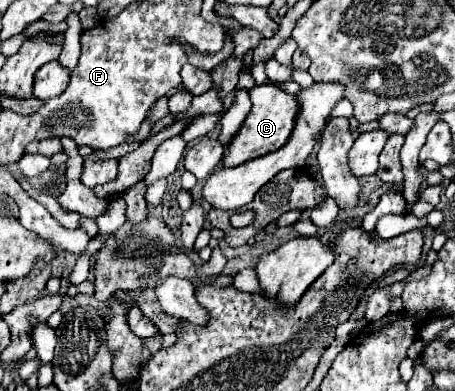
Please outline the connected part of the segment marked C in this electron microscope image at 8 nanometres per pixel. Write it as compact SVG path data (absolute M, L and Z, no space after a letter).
M261 84L249 90L249 98L253 102L251 112L247 114L245 122L237 130L237 134L231 138L231 142L225 148L225 156L221 160L223 166L239 166L251 158L263 156L267 152L273 152L285 144L289 138L289 132L293 130L293 120L297 116L297 100L291 94L285 94L275 84Z

